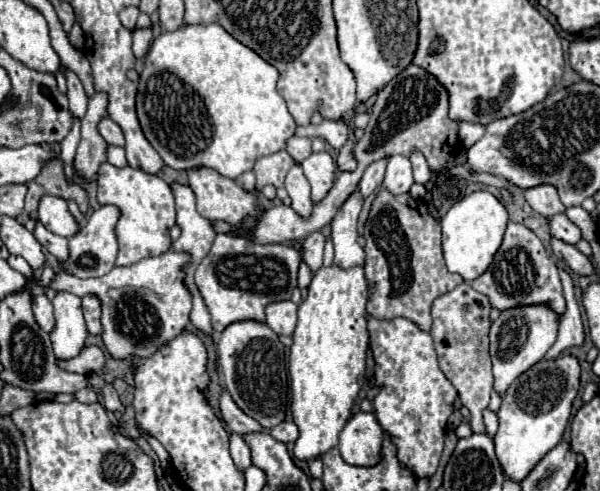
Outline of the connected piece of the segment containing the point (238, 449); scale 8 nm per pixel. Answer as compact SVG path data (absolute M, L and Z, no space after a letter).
M231 434L231 458L237 464L237 470L241 470L241 472L245 472L245 468L251 466L249 448L239 434Z

